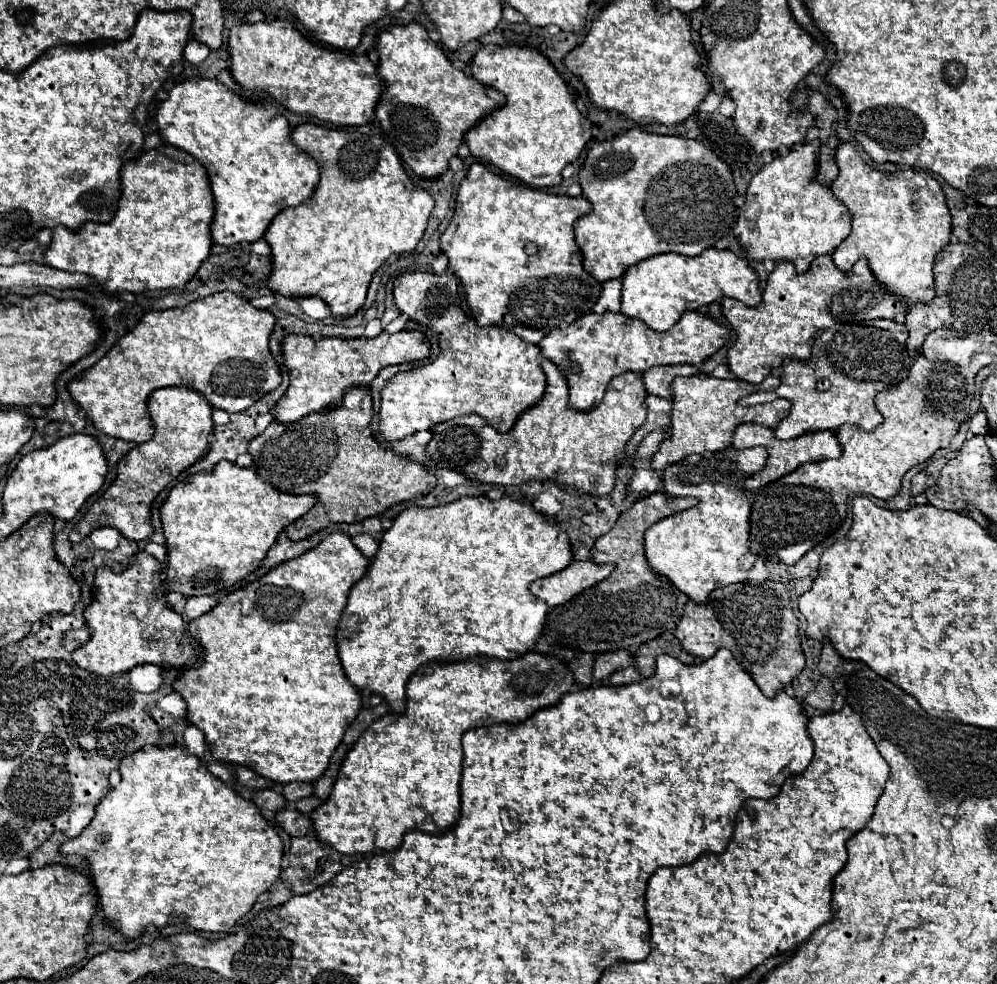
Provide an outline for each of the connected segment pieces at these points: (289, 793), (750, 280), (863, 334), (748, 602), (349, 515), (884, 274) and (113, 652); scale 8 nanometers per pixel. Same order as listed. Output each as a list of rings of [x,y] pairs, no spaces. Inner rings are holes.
[[[288,783],[288,785],[284,785],[282,795],[286,795],[288,803],[294,803],[302,797],[310,797],[312,795],[312,785],[310,783]]]
[[[706,249],[696,257],[684,257],[678,253],[666,253],[658,257],[644,259],[622,277],[622,313],[644,321],[654,331],[668,331],[684,311],[696,311],[702,305],[730,297],[748,307],[760,303],[758,275],[746,263],[746,259],[736,257],[732,251]]]
[[[874,319],[874,327],[860,325],[860,323],[840,323],[826,329],[812,345],[812,359],[806,363],[796,359],[785,359],[782,363],[782,383],[774,391],[777,398],[790,399],[792,409],[786,419],[774,429],[776,439],[794,439],[804,433],[812,431],[836,431],[840,425],[856,425],[864,431],[872,431],[882,423],[882,415],[874,407],[874,397],[894,387],[896,383],[908,377],[910,357],[906,353],[906,339],[908,331],[906,325],[900,325],[890,319]]]
[[[770,579],[762,583],[736,583],[716,589],[704,605],[688,601],[674,635],[688,653],[702,659],[712,657],[720,647],[730,649],[766,697],[784,689],[804,667],[798,617],[792,611],[788,589]]]
[[[348,389],[344,393],[342,407],[326,411],[326,413],[312,413],[302,417],[296,423],[270,423],[262,435],[250,441],[248,453],[254,459],[254,469],[258,477],[272,487],[278,487],[282,493],[302,493],[302,495],[316,495],[320,499],[320,505],[326,511],[326,519],[314,519],[314,517],[300,517],[294,523],[290,523],[284,531],[292,541],[300,541],[310,537],[312,533],[320,531],[322,527],[330,523],[356,523],[366,517],[384,513],[388,507],[398,505],[402,501],[414,501],[428,491],[434,489],[436,477],[430,475],[420,463],[410,461],[406,457],[394,455],[392,451],[378,445],[378,441],[372,437],[370,431],[372,421],[372,397],[370,391],[364,389]]]
[[[842,143],[836,149],[836,165],[840,173],[830,189],[850,211],[852,233],[836,247],[832,255],[834,265],[840,271],[850,271],[864,257],[876,281],[886,291],[898,295],[906,309],[932,301],[934,257],[946,247],[952,231],[952,217],[940,183],[924,171],[900,169],[882,173],[864,163],[850,143]]]
[[[140,551],[132,565],[126,567],[122,573],[114,573],[108,567],[96,569],[96,579],[94,579],[94,599],[92,603],[84,609],[84,621],[86,627],[90,629],[90,639],[72,651],[72,659],[86,671],[96,673],[96,675],[122,675],[128,673],[136,665],[158,665],[164,671],[184,667],[188,659],[194,655],[190,637],[186,635],[184,621],[178,613],[174,613],[164,599],[164,591],[156,589],[156,573],[162,571],[162,565],[148,553]]]

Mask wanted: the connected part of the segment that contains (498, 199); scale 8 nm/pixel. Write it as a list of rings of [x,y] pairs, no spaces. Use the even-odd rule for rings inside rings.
[[[474,163],[468,171],[468,175],[462,179],[460,183],[460,189],[458,189],[458,195],[456,195],[456,211],[454,211],[454,217],[450,221],[450,225],[446,227],[446,231],[442,233],[440,237],[440,249],[442,253],[448,257],[448,269],[458,277],[458,281],[464,285],[464,291],[466,291],[466,303],[476,319],[476,323],[480,327],[484,325],[522,325],[522,327],[532,327],[532,329],[554,329],[554,327],[568,327],[570,323],[574,323],[578,317],[586,315],[592,311],[596,299],[600,297],[600,283],[584,271],[582,267],[582,253],[574,241],[574,231],[572,231],[572,223],[590,213],[592,211],[592,205],[584,199],[584,197],[568,197],[568,195],[554,195],[554,193],[544,193],[544,191],[538,191],[538,189],[532,189],[532,187],[526,187],[526,185],[514,185],[510,183],[508,179],[502,179],[500,175],[492,173],[484,163]],[[528,243],[534,243],[538,247],[538,253],[536,255],[528,255],[524,251],[524,247]]]

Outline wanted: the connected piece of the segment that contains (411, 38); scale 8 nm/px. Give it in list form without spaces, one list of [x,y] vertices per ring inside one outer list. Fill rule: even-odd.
[[[418,23],[390,27],[378,37],[378,75],[384,83],[376,117],[398,157],[414,175],[434,179],[448,169],[448,159],[456,155],[464,133],[486,115],[504,105],[504,95],[480,85],[472,77],[452,67],[444,51]]]

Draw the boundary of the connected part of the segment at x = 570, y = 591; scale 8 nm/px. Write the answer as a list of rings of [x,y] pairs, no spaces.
[[[572,561],[566,569],[550,575],[546,579],[538,579],[530,585],[530,591],[546,601],[546,605],[556,607],[578,595],[580,591],[596,585],[606,579],[614,571],[614,565],[598,565],[594,561]]]

